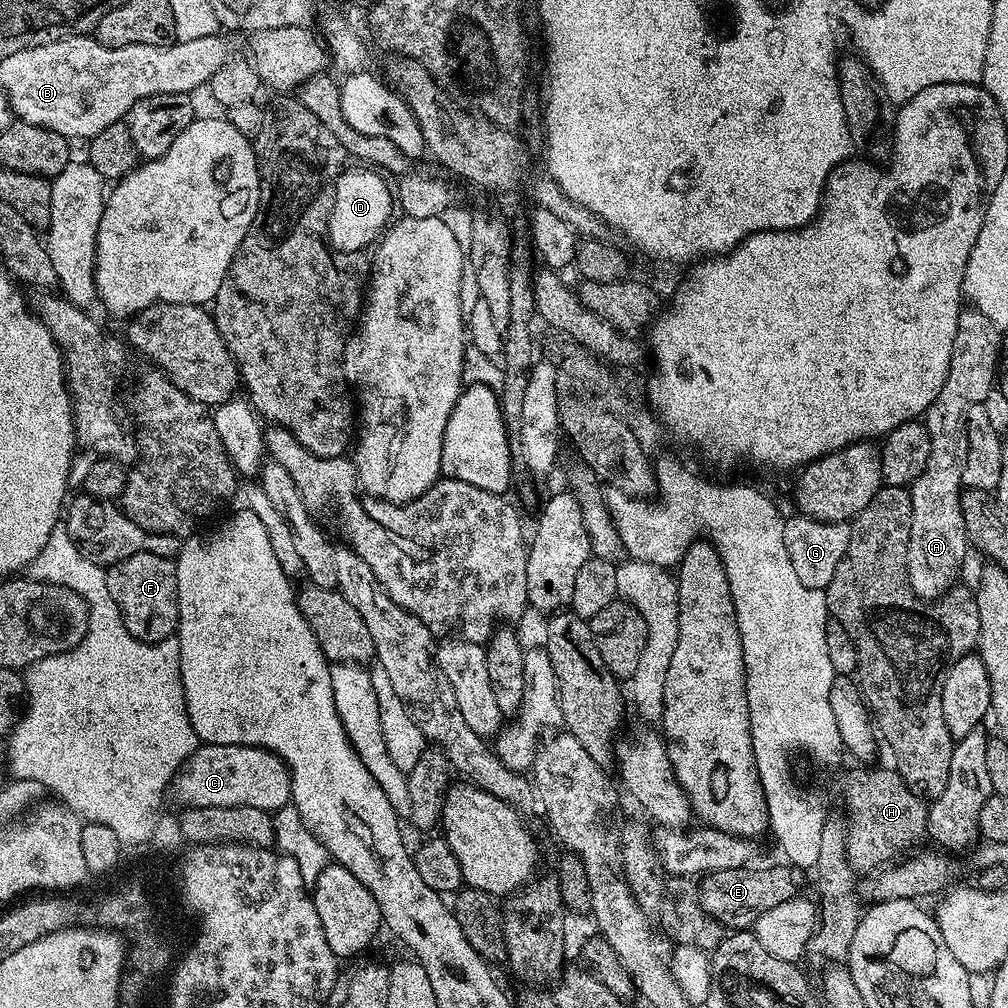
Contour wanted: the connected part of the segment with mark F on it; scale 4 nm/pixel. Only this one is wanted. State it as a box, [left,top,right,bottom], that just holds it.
[106,552,180,644]

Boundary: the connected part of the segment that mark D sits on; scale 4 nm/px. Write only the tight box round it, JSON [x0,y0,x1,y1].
[328,166,394,253]

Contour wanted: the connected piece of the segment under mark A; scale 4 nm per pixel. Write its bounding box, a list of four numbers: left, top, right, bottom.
[908,311,1001,602]

